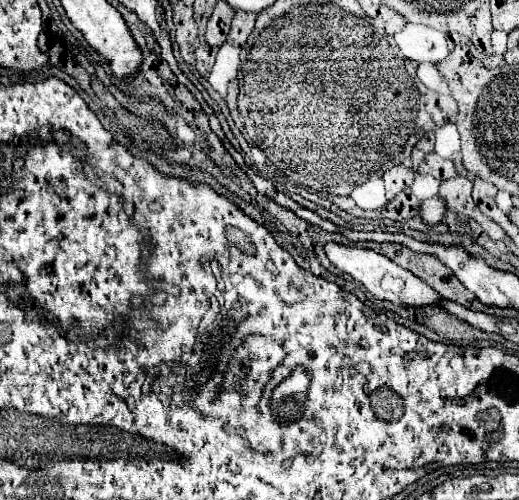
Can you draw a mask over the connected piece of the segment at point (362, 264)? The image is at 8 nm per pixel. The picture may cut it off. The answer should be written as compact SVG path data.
M335 242L325 244L325 254L331 260L333 266L337 266L341 272L349 274L355 282L365 286L375 298L379 300L389 300L401 308L427 308L427 306L439 306L445 298L437 294L431 286L427 286L421 278L413 276L409 270L397 266L391 262L387 256L367 250L367 248L357 248L357 246L341 246Z

